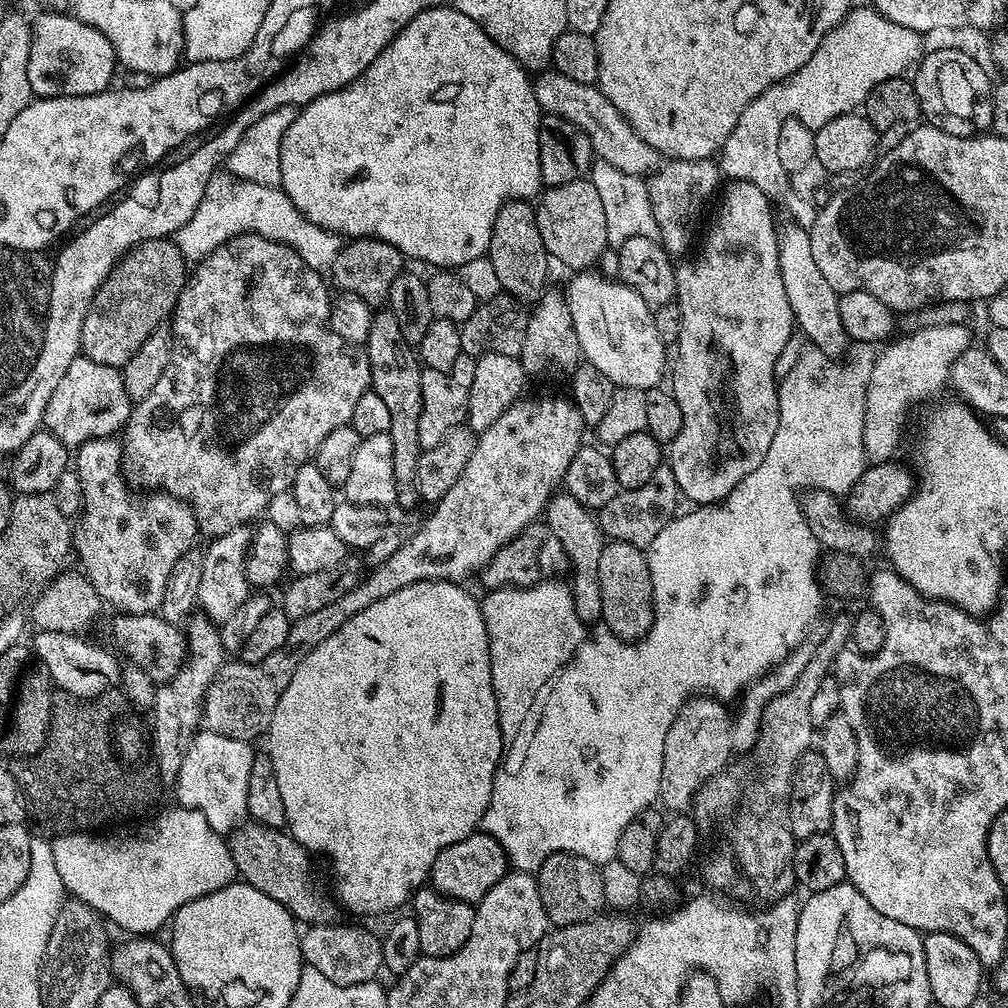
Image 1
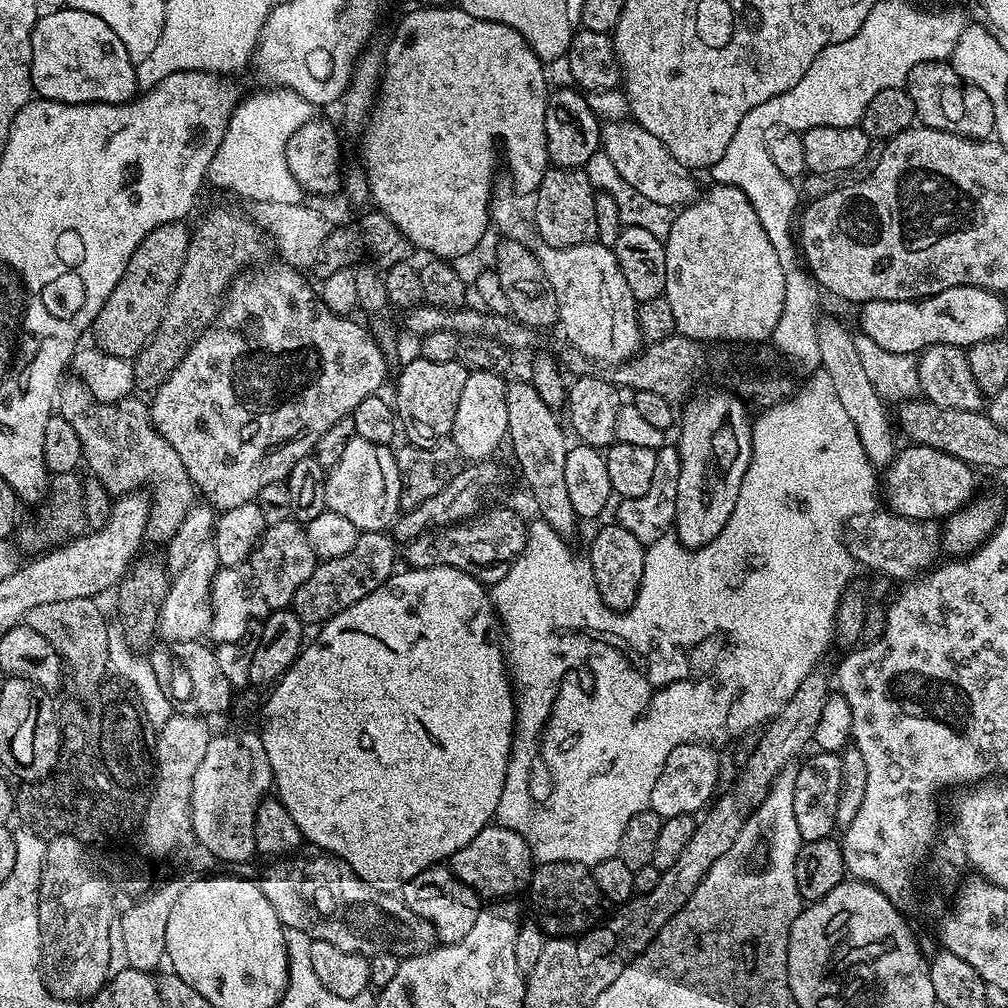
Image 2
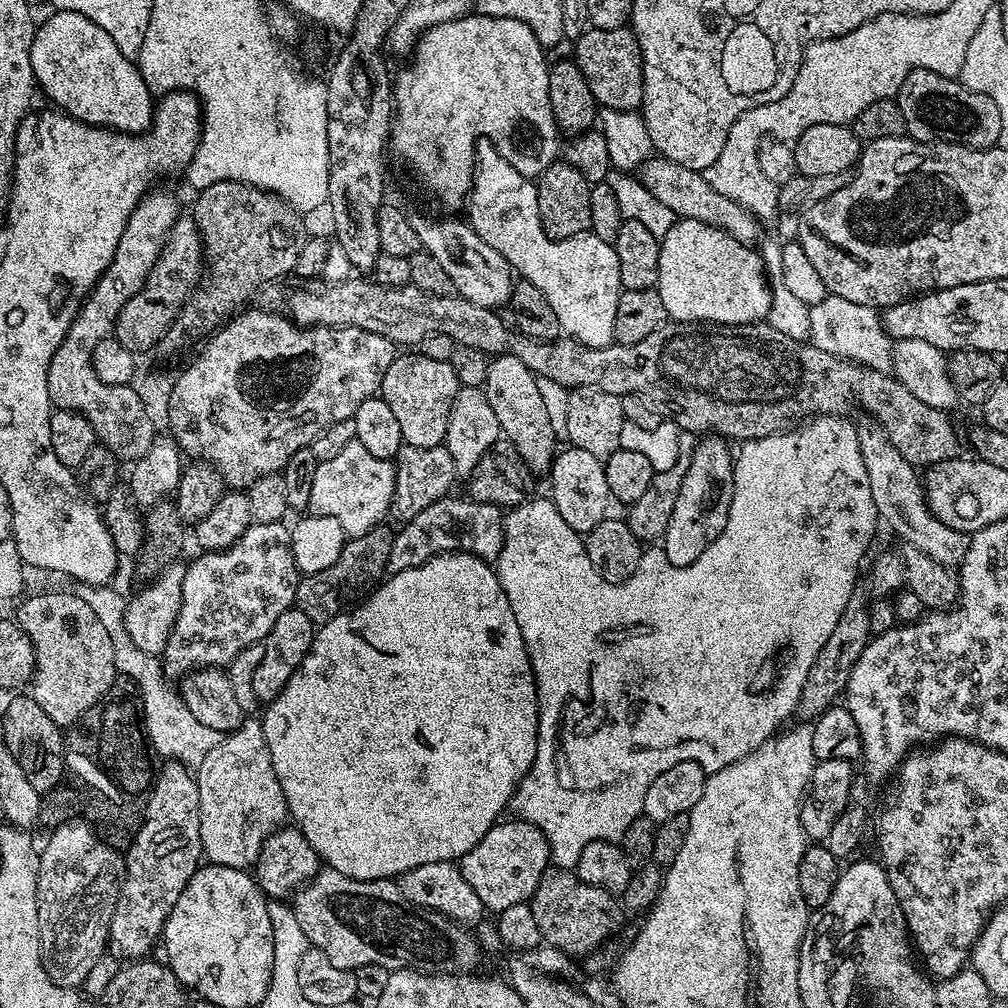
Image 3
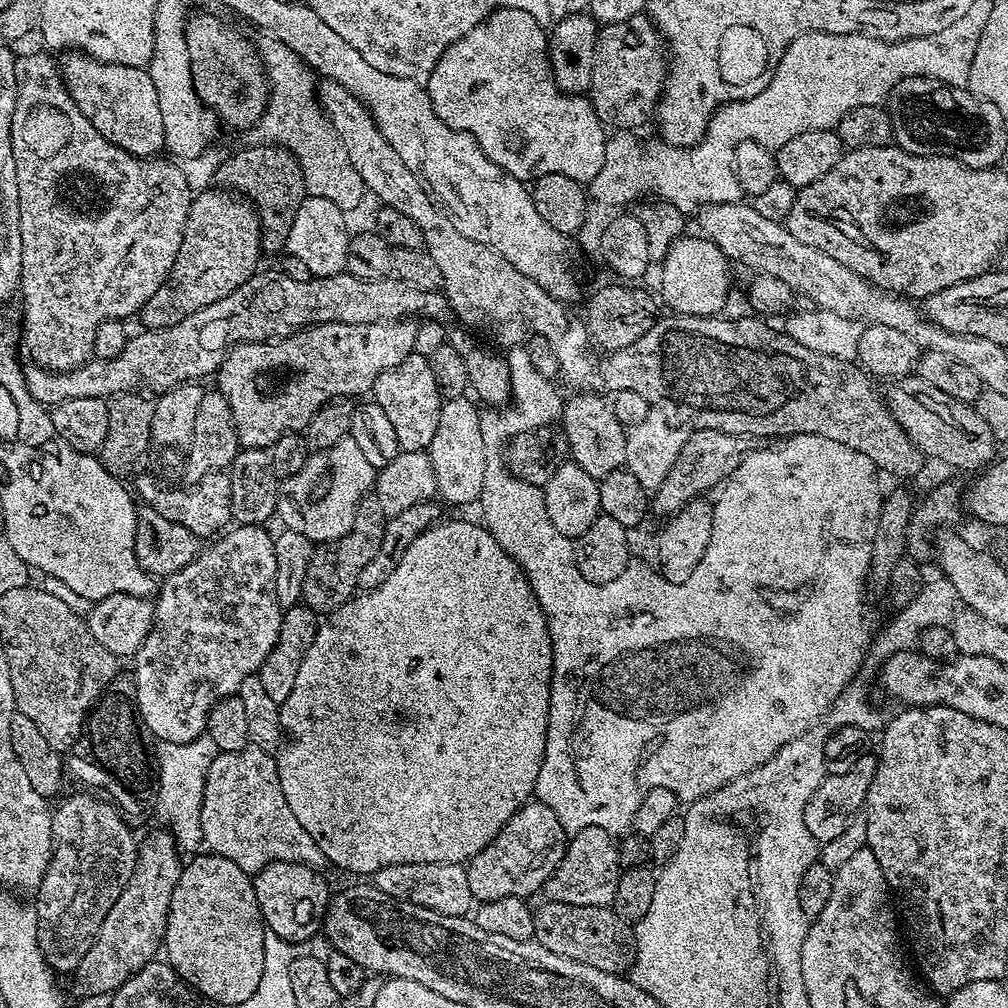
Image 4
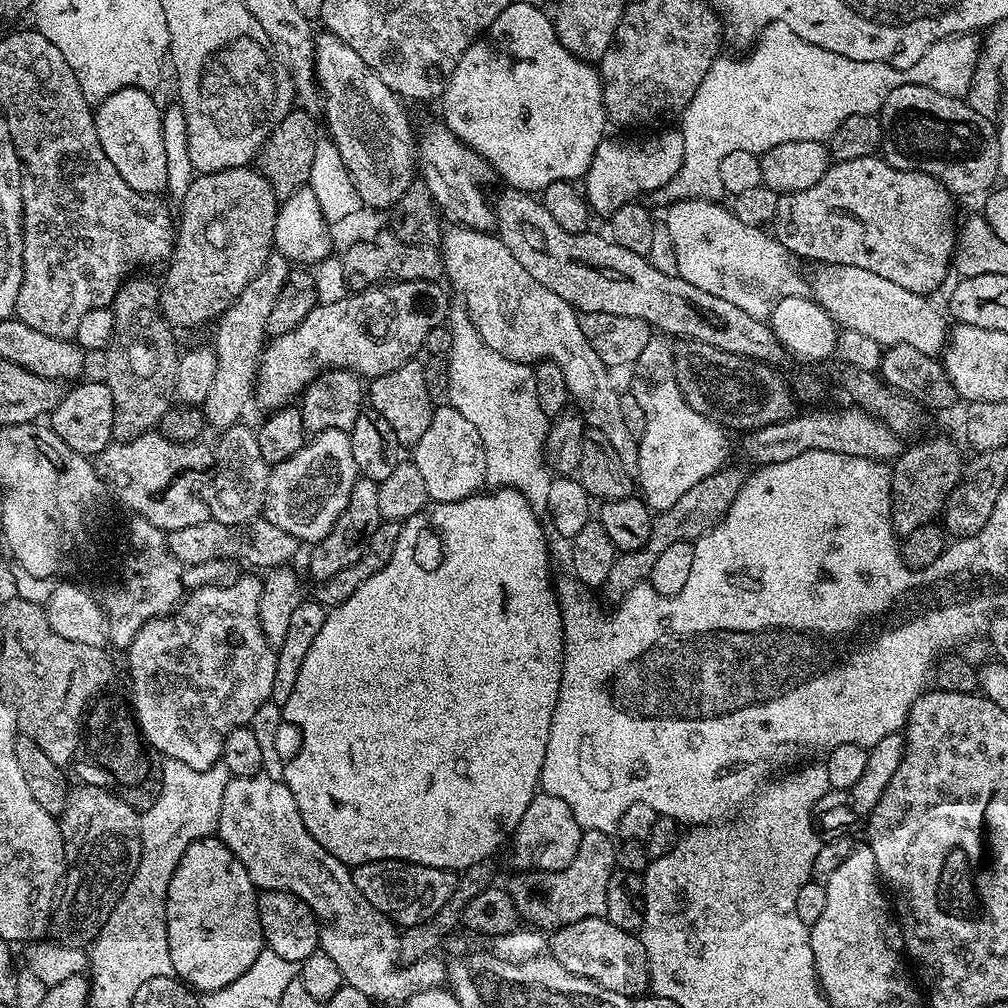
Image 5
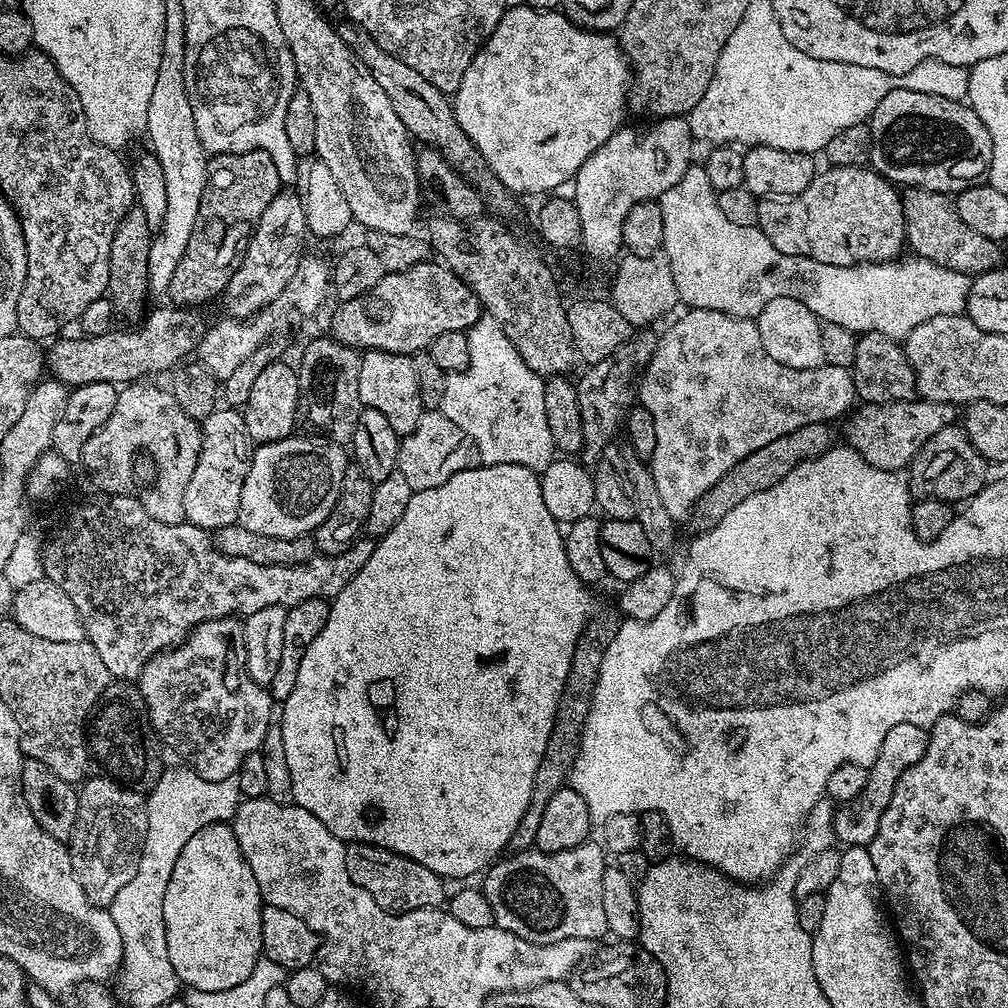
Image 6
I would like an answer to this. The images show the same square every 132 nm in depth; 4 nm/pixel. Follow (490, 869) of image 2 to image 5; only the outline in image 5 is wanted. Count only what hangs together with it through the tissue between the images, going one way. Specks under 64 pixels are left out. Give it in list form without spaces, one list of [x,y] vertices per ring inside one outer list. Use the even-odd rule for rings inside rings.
[[[540,790],[536,797],[526,806],[526,814],[518,822],[516,831],[510,837],[512,844],[512,864],[520,872],[557,872],[570,862],[574,862],[574,854],[578,854],[581,826],[578,818],[570,811],[570,806],[562,802],[562,798],[554,798],[554,794]]]

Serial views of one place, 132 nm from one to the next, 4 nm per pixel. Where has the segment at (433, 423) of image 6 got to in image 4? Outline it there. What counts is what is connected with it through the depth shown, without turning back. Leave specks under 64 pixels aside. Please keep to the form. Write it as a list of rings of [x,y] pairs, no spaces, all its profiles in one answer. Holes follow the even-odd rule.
[[[467,395],[444,400],[438,414],[438,430],[428,447],[428,457],[434,466],[436,490],[445,505],[479,501],[482,474],[486,474],[486,446],[482,446],[481,409]]]

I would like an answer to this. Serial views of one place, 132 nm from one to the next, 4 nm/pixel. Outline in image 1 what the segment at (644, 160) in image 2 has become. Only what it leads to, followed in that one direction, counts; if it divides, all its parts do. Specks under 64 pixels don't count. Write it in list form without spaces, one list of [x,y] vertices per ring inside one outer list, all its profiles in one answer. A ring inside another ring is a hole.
[[[544,70],[535,77],[532,89],[541,113],[574,122],[574,126],[578,126],[578,130],[582,130],[582,134],[590,138],[593,153],[599,159],[610,162],[610,166],[622,170],[622,174],[644,178],[660,167],[660,153],[654,150],[654,146],[650,146],[650,142],[642,142],[634,126],[626,122],[626,118],[617,110],[614,102],[610,102],[596,84],[574,82],[574,78],[566,78],[566,74]]]

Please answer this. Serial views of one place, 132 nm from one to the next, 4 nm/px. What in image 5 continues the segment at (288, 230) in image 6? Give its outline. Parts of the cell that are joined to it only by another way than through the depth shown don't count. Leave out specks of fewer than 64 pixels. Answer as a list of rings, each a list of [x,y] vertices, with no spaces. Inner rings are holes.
[[[273,254],[266,262],[264,269],[254,278],[254,282],[250,282],[250,286],[246,286],[246,290],[242,290],[242,294],[238,294],[236,301],[215,321],[216,341],[214,341],[214,347],[218,370],[214,370],[214,382],[211,383],[210,390],[206,390],[206,398],[202,405],[202,413],[209,429],[223,430],[241,423],[243,416],[240,415],[244,412],[244,396],[251,397],[253,395],[260,353],[266,347],[264,331],[269,331],[270,328],[268,322],[270,310],[274,310],[274,302],[278,298],[278,294],[282,294],[282,286],[286,282],[289,271],[290,261],[284,256]]]

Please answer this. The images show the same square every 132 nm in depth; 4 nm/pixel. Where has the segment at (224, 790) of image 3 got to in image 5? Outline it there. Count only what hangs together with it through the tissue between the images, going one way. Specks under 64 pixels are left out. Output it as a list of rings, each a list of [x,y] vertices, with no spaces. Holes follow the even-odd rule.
[[[263,774],[232,776],[226,786],[226,794],[222,794],[218,835],[220,841],[234,854],[234,858],[238,858],[242,866],[246,866],[246,874],[250,874],[257,889],[266,892],[289,892],[302,902],[306,902],[306,906],[310,906],[320,927],[319,951],[330,954],[330,959],[336,963],[338,970],[342,970],[345,985],[360,990],[373,1002],[380,1000],[399,1002],[424,988],[439,988],[445,983],[445,965],[443,963],[440,965],[435,955],[415,962],[409,968],[398,966],[400,937],[397,925],[378,910],[374,910],[374,906],[370,906],[366,898],[362,898],[358,886],[354,886],[349,865],[334,858],[334,854],[326,851],[312,837],[310,830],[306,830],[306,822],[302,822],[298,802],[291,790],[284,785],[283,780],[275,780]]]

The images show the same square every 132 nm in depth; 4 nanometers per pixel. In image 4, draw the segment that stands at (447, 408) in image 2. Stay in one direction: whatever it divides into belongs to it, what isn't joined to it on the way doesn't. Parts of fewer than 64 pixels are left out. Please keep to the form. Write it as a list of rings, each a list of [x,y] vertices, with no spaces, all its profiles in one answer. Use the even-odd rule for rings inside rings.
[[[413,354],[398,362],[398,366],[378,374],[370,396],[375,404],[382,406],[386,418],[394,425],[401,452],[428,451],[430,442],[434,442],[434,430],[438,430],[442,397],[438,382],[434,382],[434,370],[430,370],[427,356]]]

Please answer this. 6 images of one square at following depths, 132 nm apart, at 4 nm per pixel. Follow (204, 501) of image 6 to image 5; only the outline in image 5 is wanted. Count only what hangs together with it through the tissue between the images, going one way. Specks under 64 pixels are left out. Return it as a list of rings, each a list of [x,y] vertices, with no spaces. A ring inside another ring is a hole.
[[[241,422],[223,429],[219,433],[220,441],[214,444],[214,471],[212,489],[206,495],[208,515],[218,522],[227,524],[248,524],[263,513],[266,502],[266,486],[270,465],[262,458],[258,450],[258,438],[255,431]],[[216,460],[216,464],[215,464]],[[216,468],[216,473],[215,472]]]

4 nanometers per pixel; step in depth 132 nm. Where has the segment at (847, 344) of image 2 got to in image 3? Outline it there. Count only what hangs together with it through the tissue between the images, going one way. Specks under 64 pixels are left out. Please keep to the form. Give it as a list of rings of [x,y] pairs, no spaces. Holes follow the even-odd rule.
[[[864,418],[856,424],[858,442],[862,446],[862,463],[866,465],[866,475],[870,478],[870,498],[874,498],[876,515],[909,548],[922,550],[934,562],[945,566],[959,565],[968,549],[969,537],[963,532],[946,526],[928,508],[924,496],[921,473],[902,454],[898,454],[893,444],[888,441],[884,427],[876,420]]]

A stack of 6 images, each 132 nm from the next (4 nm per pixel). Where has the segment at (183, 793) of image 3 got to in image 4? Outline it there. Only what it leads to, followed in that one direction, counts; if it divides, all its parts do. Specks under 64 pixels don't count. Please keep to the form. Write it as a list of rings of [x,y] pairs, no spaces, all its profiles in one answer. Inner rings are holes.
[[[171,831],[152,832],[145,840],[141,839],[136,854],[136,865],[130,874],[130,882],[122,894],[118,894],[118,902],[110,906],[110,914],[102,922],[102,926],[96,935],[96,941],[86,950],[86,958],[78,962],[72,988],[77,992],[77,997],[107,996],[122,987],[142,966],[153,963],[157,959],[156,951],[161,951],[168,925],[168,911],[170,910],[170,898],[174,894],[174,886],[180,877],[182,867],[181,849],[178,847],[176,837]]]

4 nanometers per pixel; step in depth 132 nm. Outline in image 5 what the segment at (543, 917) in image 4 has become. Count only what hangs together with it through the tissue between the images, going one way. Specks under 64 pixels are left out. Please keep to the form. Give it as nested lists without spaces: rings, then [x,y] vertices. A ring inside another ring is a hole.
[[[604,916],[582,918],[582,922],[570,922],[555,929],[550,936],[550,955],[570,974],[590,978],[614,994],[643,996],[649,991],[648,959],[644,944],[635,932],[627,932],[614,926]]]

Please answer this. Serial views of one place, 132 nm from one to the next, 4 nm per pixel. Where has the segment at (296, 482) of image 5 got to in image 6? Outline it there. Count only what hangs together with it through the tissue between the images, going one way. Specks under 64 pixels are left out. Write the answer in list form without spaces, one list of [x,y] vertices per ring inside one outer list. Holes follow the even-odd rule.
[[[293,434],[278,442],[261,444],[253,451],[246,482],[242,482],[239,524],[246,526],[246,530],[254,530],[254,534],[270,538],[293,540],[296,536],[315,533],[326,514],[334,510],[334,502],[338,502],[342,490],[342,478],[350,467],[349,453],[345,449],[344,453],[339,443],[320,440],[303,440],[300,434]]]

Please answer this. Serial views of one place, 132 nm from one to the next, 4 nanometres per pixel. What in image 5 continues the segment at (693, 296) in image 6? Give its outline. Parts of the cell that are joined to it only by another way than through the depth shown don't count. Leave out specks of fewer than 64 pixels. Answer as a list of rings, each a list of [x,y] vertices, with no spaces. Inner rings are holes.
[[[677,200],[675,204],[667,205],[665,212],[668,213],[665,214],[662,224],[672,238],[678,258],[676,275],[691,285],[738,306],[754,318],[765,321],[782,299],[809,295],[809,281],[796,269],[797,261],[776,241],[775,236],[763,227],[746,226],[738,220],[731,207],[723,208],[722,205],[723,203],[715,200]]]

